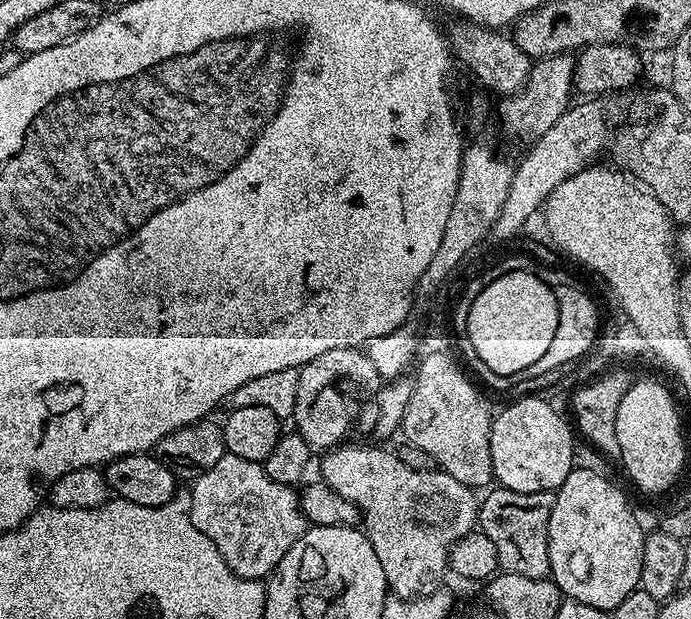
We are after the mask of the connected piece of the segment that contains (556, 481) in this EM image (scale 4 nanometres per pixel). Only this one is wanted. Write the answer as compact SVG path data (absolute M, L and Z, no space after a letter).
M530 394L514 401L513 404L506 405L501 412L497 411L493 415L490 430L490 462L495 483L499 487L514 490L518 494L555 493L556 489L562 486L562 482L566 482L573 469L574 428L567 419L564 421L554 408L551 403L540 400L536 394Z

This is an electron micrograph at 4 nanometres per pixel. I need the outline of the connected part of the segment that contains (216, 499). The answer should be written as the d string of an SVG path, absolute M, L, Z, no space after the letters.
M225 454L206 470L198 479L191 481L192 494L192 521L214 546L218 546L218 554L230 566L234 574L238 574L247 580L263 581L269 574L275 572L278 562L302 538L302 534L308 531L310 525L303 510L300 509L300 497L295 487L274 482L270 474L266 474L263 463L237 456Z

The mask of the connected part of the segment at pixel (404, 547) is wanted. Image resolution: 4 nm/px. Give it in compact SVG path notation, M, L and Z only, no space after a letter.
M337 446L327 453L328 456L320 464L319 479L331 486L342 498L349 500L360 512L362 531L370 538L370 546L374 546L374 554L378 554L378 562L382 562L382 570L386 570L386 582L393 597L402 600L415 600L418 596L429 596L441 587L440 579L444 572L449 571L448 558L452 549L463 536L469 536L478 524L478 496L473 489L458 482L458 478L450 478L450 474L439 470L414 470L403 464L395 451L387 452L384 448L348 448L349 446Z

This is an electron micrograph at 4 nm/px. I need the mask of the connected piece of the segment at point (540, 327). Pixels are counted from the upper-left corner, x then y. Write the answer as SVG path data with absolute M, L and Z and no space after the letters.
M535 271L510 272L494 281L492 286L485 289L483 295L477 298L476 304L470 306L466 321L466 339L475 347L484 367L495 372L516 372L516 368L532 364L532 360L536 360L536 356L540 356L540 352L548 348L548 340L552 340L552 328L556 328L556 304L552 304L551 289L552 286L544 282Z

